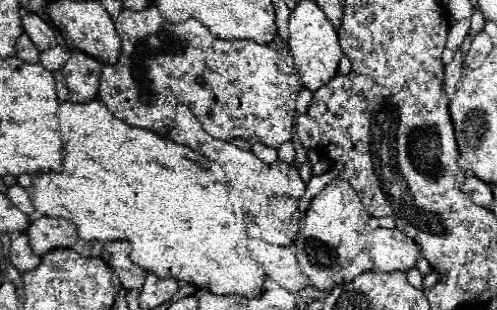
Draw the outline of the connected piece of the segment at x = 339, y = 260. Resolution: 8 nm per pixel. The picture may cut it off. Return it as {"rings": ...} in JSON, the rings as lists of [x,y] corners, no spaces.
{"rings":[[[335,180],[325,186],[325,190],[313,198],[301,220],[301,234],[297,244],[297,260],[309,284],[319,290],[331,290],[341,282],[355,280],[365,270],[373,270],[369,252],[365,246],[365,236],[371,232],[369,214],[365,212],[357,192],[347,180]]]}

